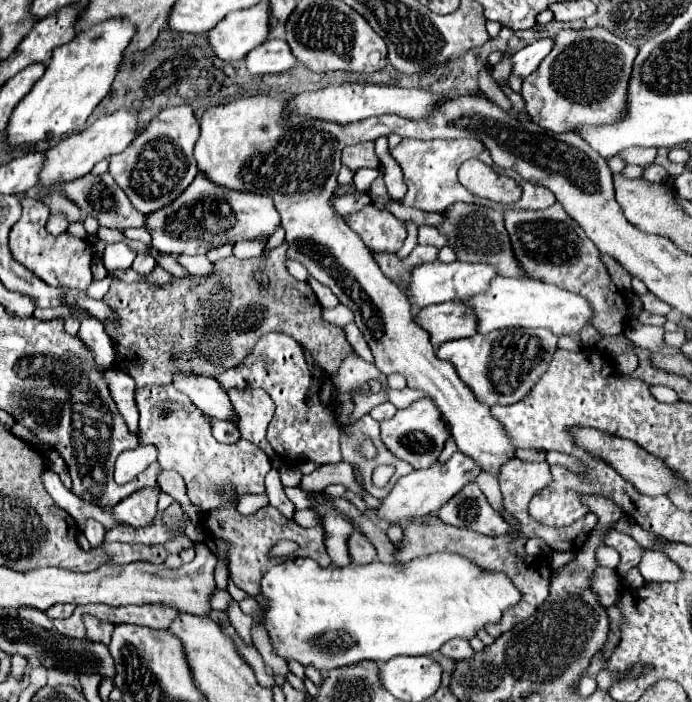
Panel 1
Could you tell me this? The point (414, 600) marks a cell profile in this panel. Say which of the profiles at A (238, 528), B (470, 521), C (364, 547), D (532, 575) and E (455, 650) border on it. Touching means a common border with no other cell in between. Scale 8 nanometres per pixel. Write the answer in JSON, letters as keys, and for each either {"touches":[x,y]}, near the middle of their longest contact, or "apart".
{"A":{"touches":[314,560]},"B":"apart","C":{"touches":[363,562]},"D":{"touches":[481,569]},"E":{"touches":[451,639]}}

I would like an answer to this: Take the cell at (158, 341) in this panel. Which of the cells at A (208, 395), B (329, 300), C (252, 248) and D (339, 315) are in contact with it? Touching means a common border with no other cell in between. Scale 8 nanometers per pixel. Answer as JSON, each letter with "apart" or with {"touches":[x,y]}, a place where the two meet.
{"A":{"touches":[192,373]},"B":{"touches":[316,297]},"C":{"touches":[246,258]},"D":{"touches":[329,321]}}

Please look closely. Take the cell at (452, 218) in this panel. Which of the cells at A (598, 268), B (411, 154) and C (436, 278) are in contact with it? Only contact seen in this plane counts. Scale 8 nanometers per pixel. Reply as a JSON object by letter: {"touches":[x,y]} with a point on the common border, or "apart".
{"A":{"touches":[511,245]},"B":{"touches":[474,204]},"C":{"touches":[478,263]}}

